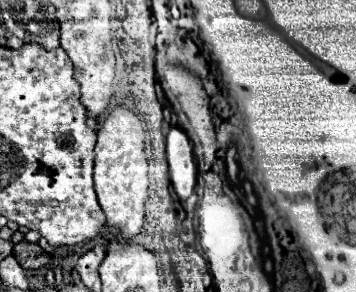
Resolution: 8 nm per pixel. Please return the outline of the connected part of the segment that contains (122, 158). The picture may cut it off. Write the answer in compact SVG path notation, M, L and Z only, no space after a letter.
M114 108L98 130L94 188L106 214L104 228L118 228L126 242L140 234L144 222L144 202L148 196L148 160L144 154L144 124L126 108Z

